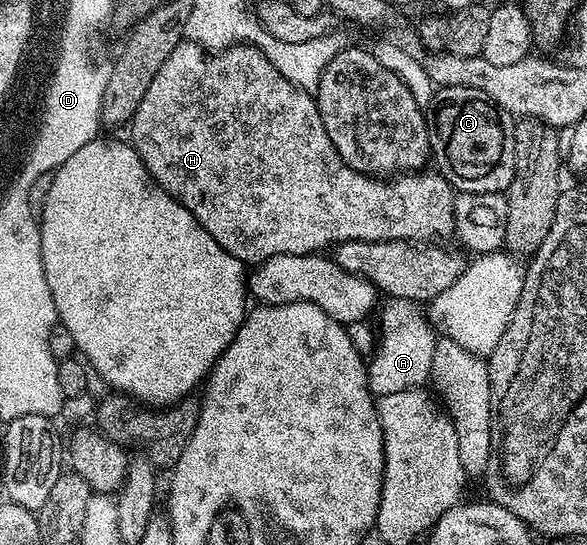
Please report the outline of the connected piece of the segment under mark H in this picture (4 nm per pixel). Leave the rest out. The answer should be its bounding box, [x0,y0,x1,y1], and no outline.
[131,40,455,264]

